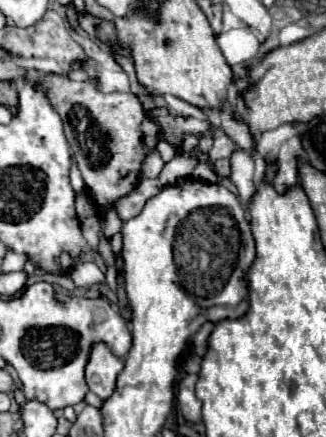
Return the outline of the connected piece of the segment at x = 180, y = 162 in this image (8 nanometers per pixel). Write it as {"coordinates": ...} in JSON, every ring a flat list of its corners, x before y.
{"coordinates":[[175,155,171,161,165,163,165,167,163,167,161,175,159,175,159,181,161,181,163,185,173,185,173,183,177,183,177,181,181,181,181,179,187,179,187,177,191,177,191,173,195,171,197,163,199,163,199,161,197,161,195,155,191,155,191,157]]}

